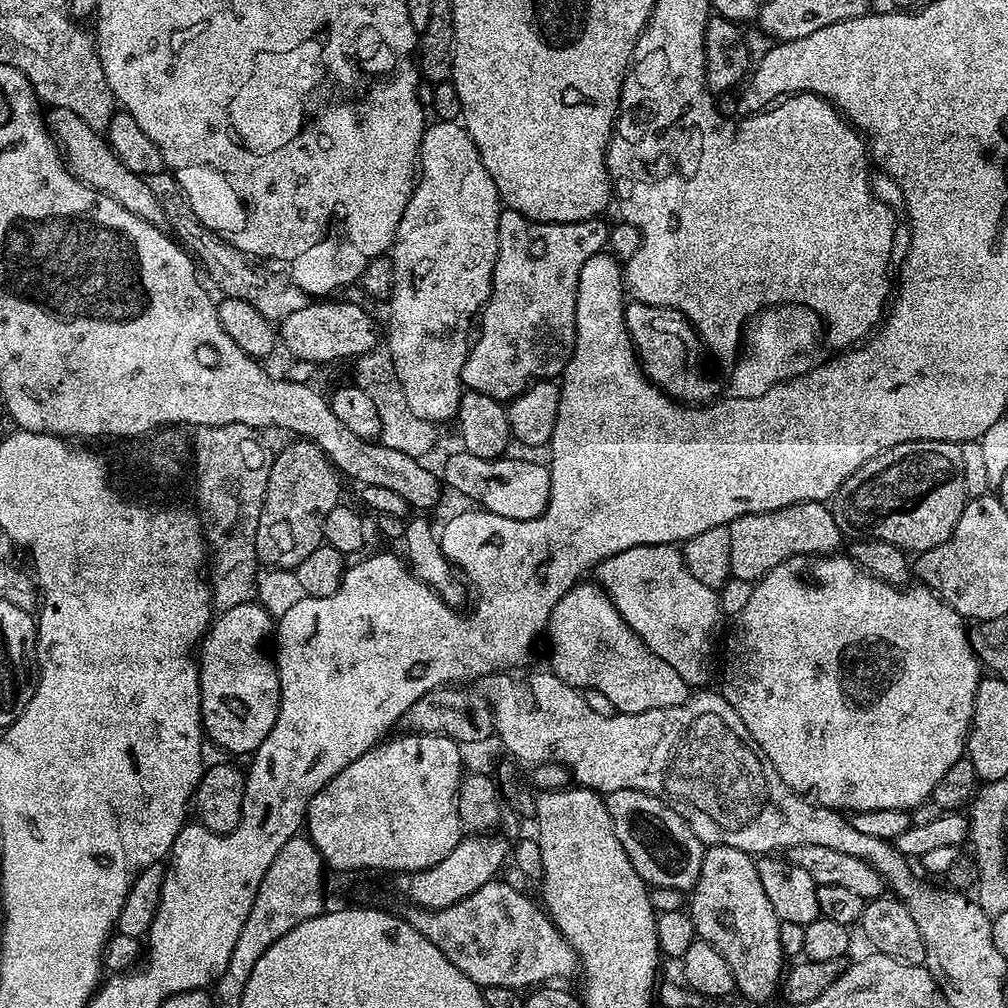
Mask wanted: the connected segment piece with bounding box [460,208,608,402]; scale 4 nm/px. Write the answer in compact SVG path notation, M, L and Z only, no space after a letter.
M504 208L501 211L498 218L498 254L496 255L494 270L492 271L492 293L488 295L488 300L484 303L483 309L479 313L478 328L480 324L480 333L474 336L474 339L471 341L468 357L462 366L462 374L460 375L460 381L464 383L467 391L486 394L490 398L501 402L511 402L513 398L520 396L531 384L535 384L538 380L556 380L563 377L564 367L570 362L572 351L576 345L578 274L582 270L586 258L605 251L606 245L604 243L608 240L608 228L603 224L604 222L603 219L597 218L595 220L574 222L573 224L547 224L546 222L538 222L537 220L526 218L521 212L515 212L513 208Z

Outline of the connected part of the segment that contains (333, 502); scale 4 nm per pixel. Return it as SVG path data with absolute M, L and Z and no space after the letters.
M296 438L291 441L293 444L288 444L279 453L278 451L273 455L272 465L270 466L270 478L266 486L266 498L262 502L262 514L258 518L258 530L256 531L256 553L260 555L261 565L268 568L291 568L295 570L299 564L302 563L310 554L314 554L314 550L324 544L324 527L326 526L326 514L330 514L330 510L334 510L336 505L341 503L342 496L340 496L340 483L342 477L336 471L336 467L326 458L326 454L316 444L310 440L303 438Z

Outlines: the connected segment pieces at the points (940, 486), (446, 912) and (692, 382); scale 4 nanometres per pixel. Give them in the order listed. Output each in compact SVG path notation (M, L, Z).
M915 440L914 442L902 442L898 446L890 446L890 450L882 450L882 454L870 458L870 462L866 462L857 472L850 474L850 478L846 478L846 482L838 489L834 499L831 501L830 507L841 537L848 539L849 536L849 541L852 542L858 540L881 540L903 548L905 553L919 554L930 550L934 546L942 546L942 542L946 542L946 538L950 538L950 534L954 534L954 526L958 526L958 518L962 518L965 503L966 482L962 478L962 450L960 444L954 440Z
M497 878L486 882L486 886L478 886L474 894L462 898L462 902L454 902L454 906L445 908L409 907L406 918L414 930L421 932L470 982L479 984L481 989L490 986L506 986L517 990L532 990L537 986L547 985L549 982L564 982L567 976L578 972L576 952L568 944L565 936L560 935L552 917L539 903L536 904L524 892L519 892L512 884L503 884L503 879Z
M632 302L624 309L624 321L644 375L667 396L693 406L717 399L716 384L708 377L704 360L700 357L702 341L684 315L673 308Z

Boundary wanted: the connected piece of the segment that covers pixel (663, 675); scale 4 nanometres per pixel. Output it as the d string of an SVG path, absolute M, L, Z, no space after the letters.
M588 582L575 584L560 599L558 606L554 606L548 619L546 640L548 636L548 648L552 651L551 672L572 688L584 692L598 690L609 702L614 702L616 711L620 714L685 704L690 695L690 686L678 674L678 670L674 670L670 662L658 658L658 654L654 654L654 650L650 650L650 646L646 646L646 642L642 642L642 638L634 634L634 630L630 630L630 626L624 621L612 599L604 593L604 589L599 584L584 583Z

